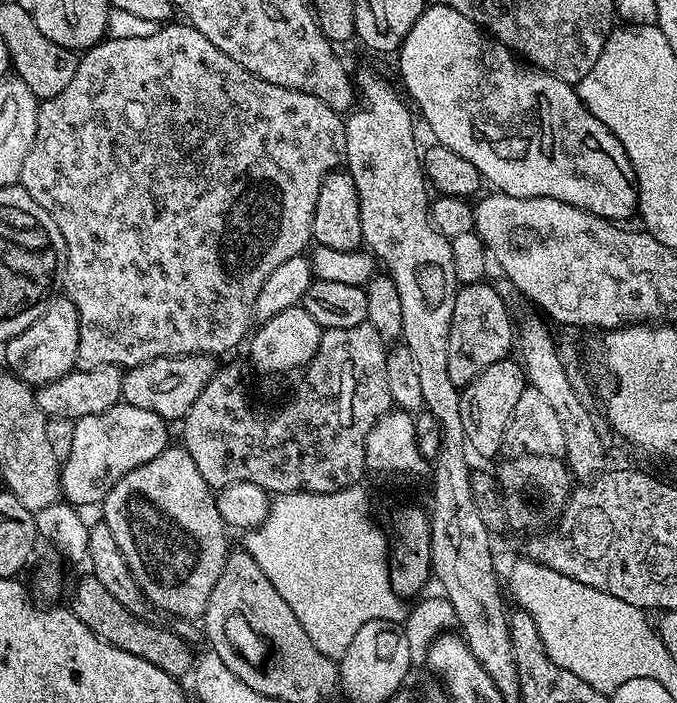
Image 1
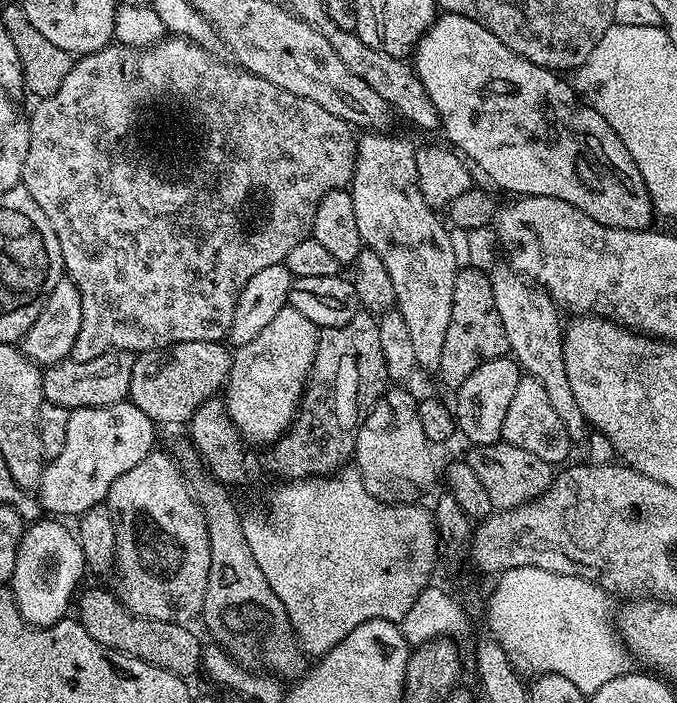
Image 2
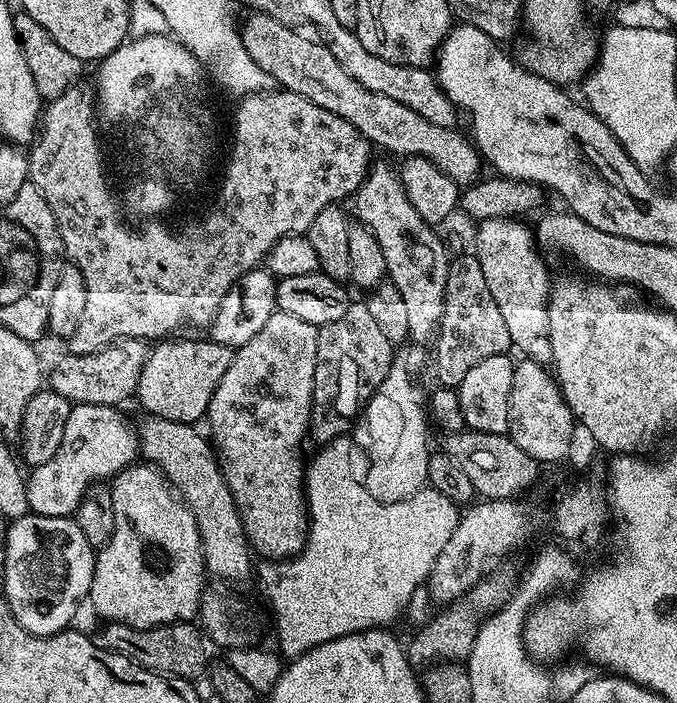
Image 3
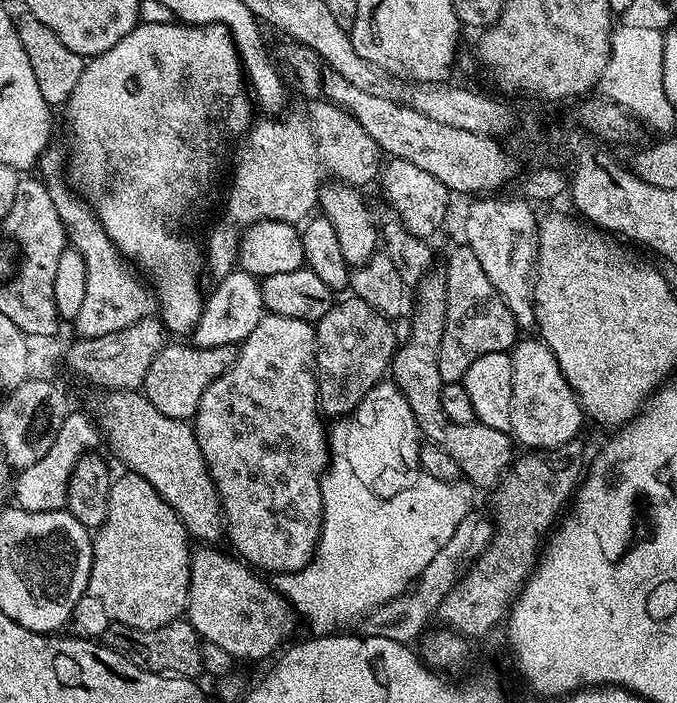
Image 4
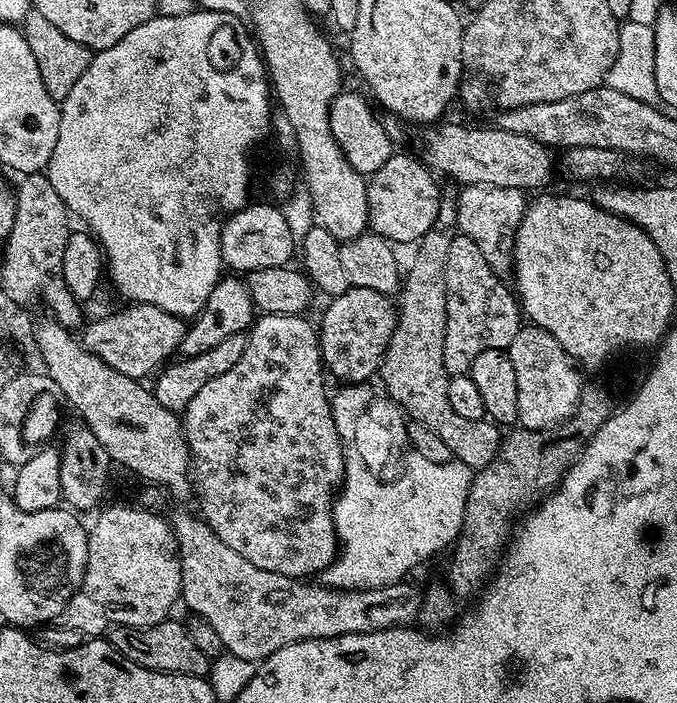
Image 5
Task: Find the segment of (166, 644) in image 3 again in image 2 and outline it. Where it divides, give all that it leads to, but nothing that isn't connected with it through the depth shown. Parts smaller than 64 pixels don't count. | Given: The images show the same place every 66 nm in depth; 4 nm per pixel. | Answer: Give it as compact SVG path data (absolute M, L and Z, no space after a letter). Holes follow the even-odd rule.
M86 588L78 596L78 604L80 600L78 619L80 625L86 630L86 634L94 638L94 642L115 652L138 658L150 666L161 668L175 676L192 678L195 672L201 671L202 640L191 632L192 628L188 624L154 621L136 616L124 607L115 591L107 592L104 588Z

